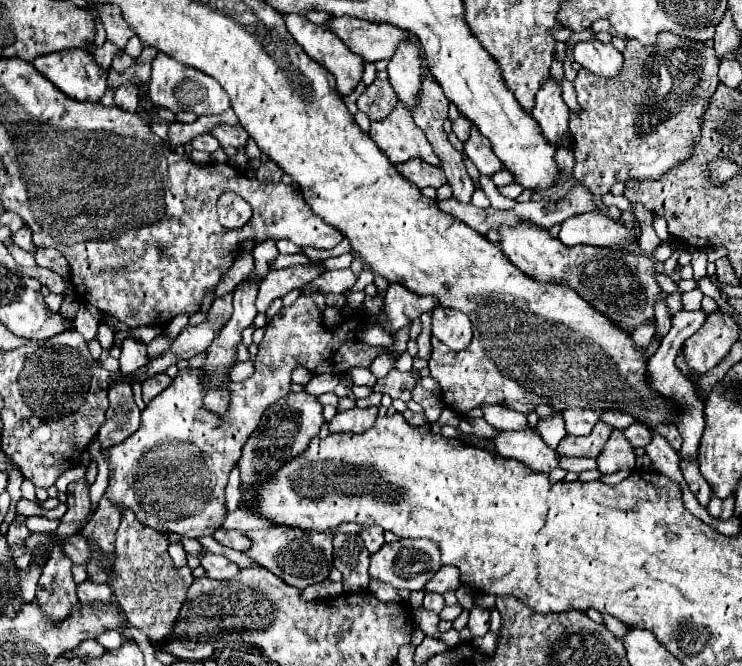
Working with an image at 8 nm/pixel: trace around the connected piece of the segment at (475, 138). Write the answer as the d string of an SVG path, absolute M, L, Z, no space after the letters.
M471 126L469 140L463 144L463 148L465 148L465 154L471 158L471 162L477 166L477 170L481 174L493 176L495 172L499 172L503 168L501 160L495 156L495 152L491 148L491 144L475 126Z

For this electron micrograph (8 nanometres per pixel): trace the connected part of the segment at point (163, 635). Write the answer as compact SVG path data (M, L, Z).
M127 512L121 516L121 526L117 530L117 542L115 542L117 562L109 570L111 588L117 604L125 612L127 622L133 628L145 632L155 650L165 648L169 634L175 628L179 610L185 602L187 590L193 584L191 568L189 566L175 568L167 554L167 546L169 542L165 534L137 522L135 514Z

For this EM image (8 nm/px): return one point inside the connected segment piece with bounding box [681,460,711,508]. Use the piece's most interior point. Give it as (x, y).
(696, 482)

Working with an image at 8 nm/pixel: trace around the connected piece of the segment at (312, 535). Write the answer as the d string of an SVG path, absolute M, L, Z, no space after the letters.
M273 526L267 530L249 530L247 536L253 540L253 546L245 554L295 588L303 590L309 584L321 584L333 568L331 532L309 532L291 526Z

